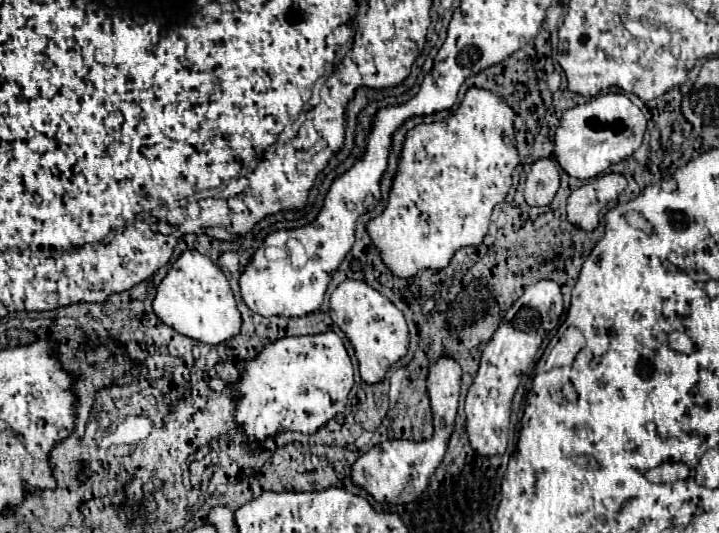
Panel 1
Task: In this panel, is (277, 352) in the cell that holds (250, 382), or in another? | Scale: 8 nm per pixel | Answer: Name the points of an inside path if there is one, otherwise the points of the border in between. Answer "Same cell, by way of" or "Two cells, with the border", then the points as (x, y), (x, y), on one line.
Same cell, by way of (268, 370)

